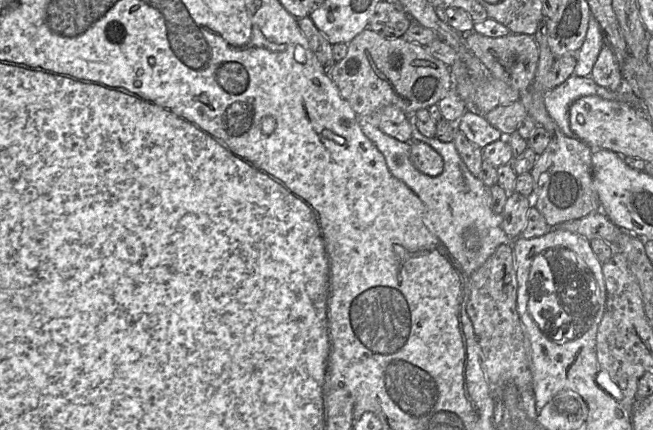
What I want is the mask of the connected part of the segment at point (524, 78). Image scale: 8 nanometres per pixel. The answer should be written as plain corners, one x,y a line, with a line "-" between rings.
474,30
462,32
467,47
486,66
493,76
523,93
527,91
536,75
539,63
539,48
534,36
510,33
503,37
488,37

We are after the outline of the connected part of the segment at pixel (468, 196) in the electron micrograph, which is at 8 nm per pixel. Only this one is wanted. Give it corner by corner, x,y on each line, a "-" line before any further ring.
407,114
412,129
413,141
428,144
444,161
444,169
438,176
429,176
417,170
410,160
411,142
401,142
371,124
370,119
358,116
358,123
366,137
385,158
390,173
405,183
423,202
427,214
426,225
446,247
462,271
470,276
504,243
510,241
502,228
502,214
492,209
490,187
474,176
452,142
442,142
436,137
424,136
416,126
416,116

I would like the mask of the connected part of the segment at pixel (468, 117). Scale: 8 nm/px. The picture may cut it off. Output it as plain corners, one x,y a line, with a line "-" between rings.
467,110
457,121
458,129
480,148
503,138
502,133
488,123
485,114

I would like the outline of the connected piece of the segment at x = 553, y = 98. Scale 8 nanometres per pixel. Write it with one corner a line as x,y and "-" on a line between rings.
570,76
566,81
546,93
544,103
551,118
561,131
570,138
577,138
570,128
569,108
573,102
584,96
599,96
607,100
622,101
621,89
608,90
588,77

